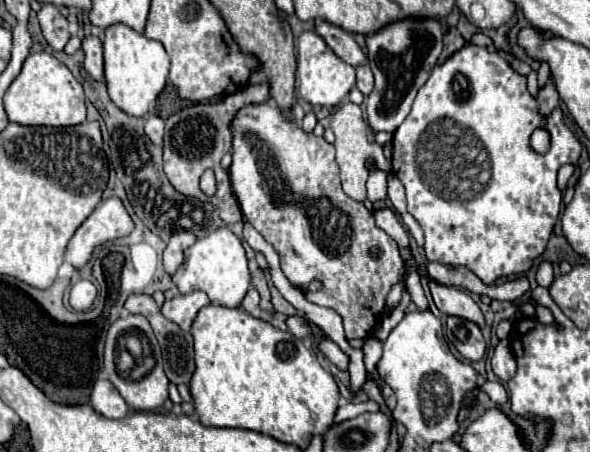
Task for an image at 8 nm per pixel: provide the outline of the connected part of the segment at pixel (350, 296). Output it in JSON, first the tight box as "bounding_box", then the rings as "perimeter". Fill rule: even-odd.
{"bounding_box":[228,102,402,340],"perimeter":[[[266,102],[266,104],[258,104],[258,106],[246,106],[246,108],[242,108],[242,110],[236,114],[236,118],[234,118],[232,132],[234,132],[234,146],[232,146],[232,166],[230,166],[228,172],[230,172],[232,190],[234,190],[236,198],[238,198],[238,204],[240,204],[240,208],[242,208],[244,218],[264,236],[264,240],[266,240],[268,244],[274,246],[274,250],[276,250],[278,256],[280,256],[282,270],[284,270],[286,278],[292,282],[292,286],[294,286],[294,288],[300,288],[302,294],[304,294],[304,298],[306,298],[308,302],[318,304],[318,306],[332,308],[332,310],[336,310],[336,312],[342,316],[346,340],[352,340],[352,338],[368,338],[368,336],[374,332],[376,324],[380,322],[380,316],[382,316],[382,310],[384,310],[386,296],[388,296],[390,288],[398,282],[398,276],[402,274],[402,256],[400,256],[400,250],[396,250],[394,238],[388,236],[384,230],[376,228],[372,212],[370,212],[370,216],[368,216],[368,208],[366,208],[362,202],[356,202],[356,200],[352,200],[350,196],[344,194],[344,190],[342,190],[342,186],[340,186],[340,172],[336,170],[334,146],[328,144],[324,138],[318,138],[318,136],[314,136],[314,134],[304,132],[294,120],[286,120],[284,114],[282,114],[282,110],[280,110],[276,104],[272,106],[272,104],[268,104],[268,102]],[[370,246],[378,246],[378,248],[380,248],[382,254],[380,254],[378,260],[374,260],[374,258],[368,254]],[[314,280],[318,280],[318,282],[322,284],[322,288],[316,290],[316,292],[308,290],[308,284],[314,282]]]}

